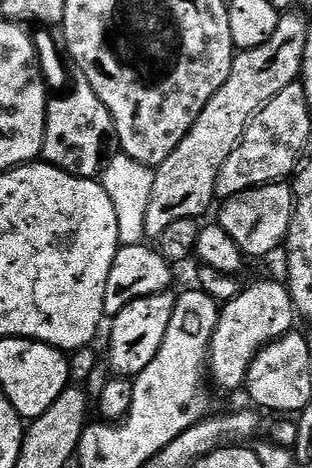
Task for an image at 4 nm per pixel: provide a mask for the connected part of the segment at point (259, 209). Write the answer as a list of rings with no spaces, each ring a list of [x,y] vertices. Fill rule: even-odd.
[[[277,182],[260,185],[226,198],[220,204],[222,207],[217,223],[235,239],[244,256],[261,257],[269,254],[278,247],[280,241],[282,244],[288,238],[294,204],[295,198],[290,184]]]

